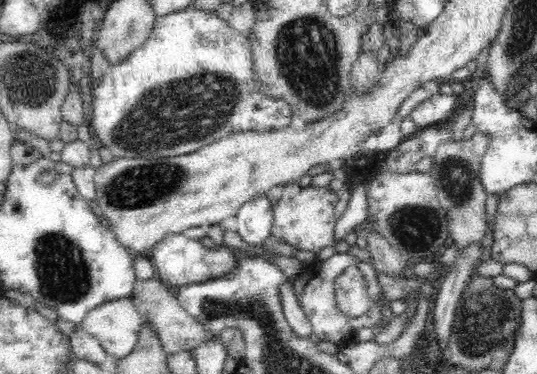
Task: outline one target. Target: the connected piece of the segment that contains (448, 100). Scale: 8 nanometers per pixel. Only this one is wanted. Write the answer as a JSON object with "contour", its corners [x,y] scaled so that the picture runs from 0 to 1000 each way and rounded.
{"contour":[[[810,251],[804,262],[784,273],[762,310],[775,332],[777,345],[801,340],[821,321],[832,321],[845,297],[853,297],[849,262],[844,251]]]}

